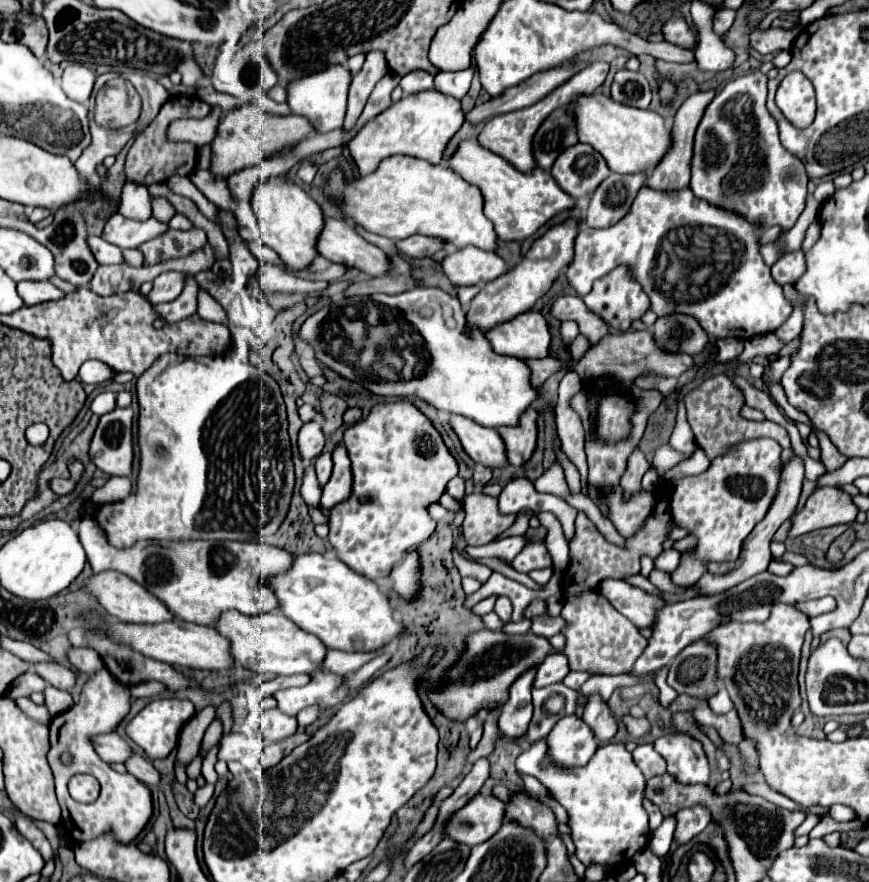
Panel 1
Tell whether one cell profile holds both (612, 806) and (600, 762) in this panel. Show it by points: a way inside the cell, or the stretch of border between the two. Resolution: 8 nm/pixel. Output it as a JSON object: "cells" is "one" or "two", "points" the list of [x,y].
{"cells":"one","points":[[610,784]]}

